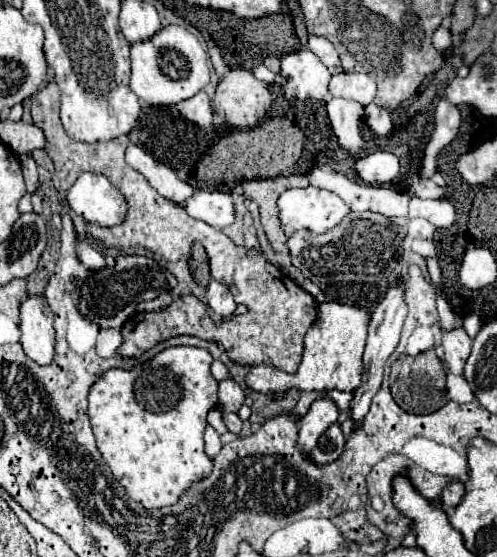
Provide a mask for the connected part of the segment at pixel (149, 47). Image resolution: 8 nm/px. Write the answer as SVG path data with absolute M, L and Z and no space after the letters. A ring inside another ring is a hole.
M165 26L153 38L131 44L131 82L137 98L151 106L173 106L195 96L209 82L209 68L203 46L181 26Z

